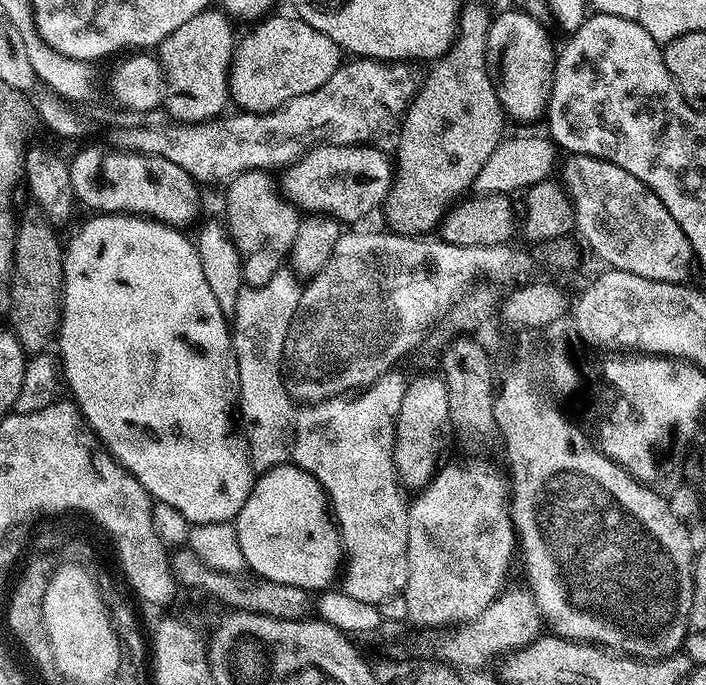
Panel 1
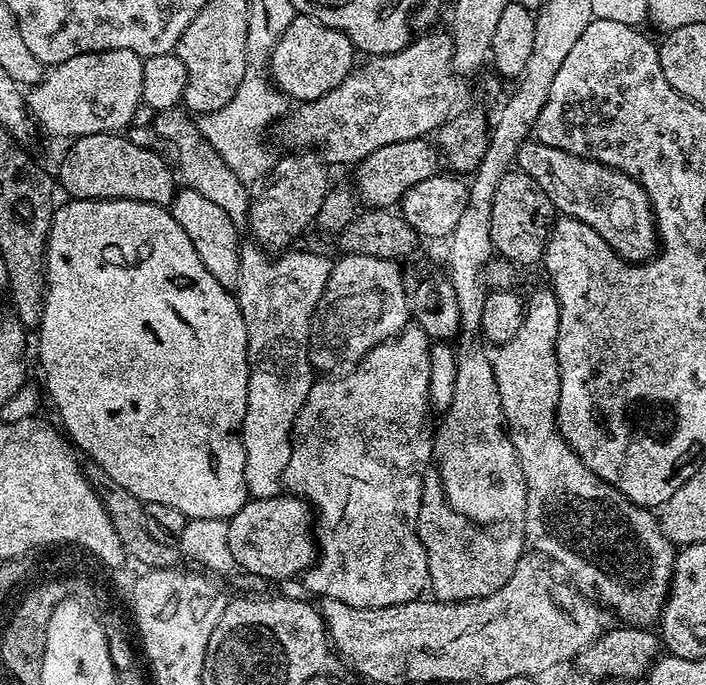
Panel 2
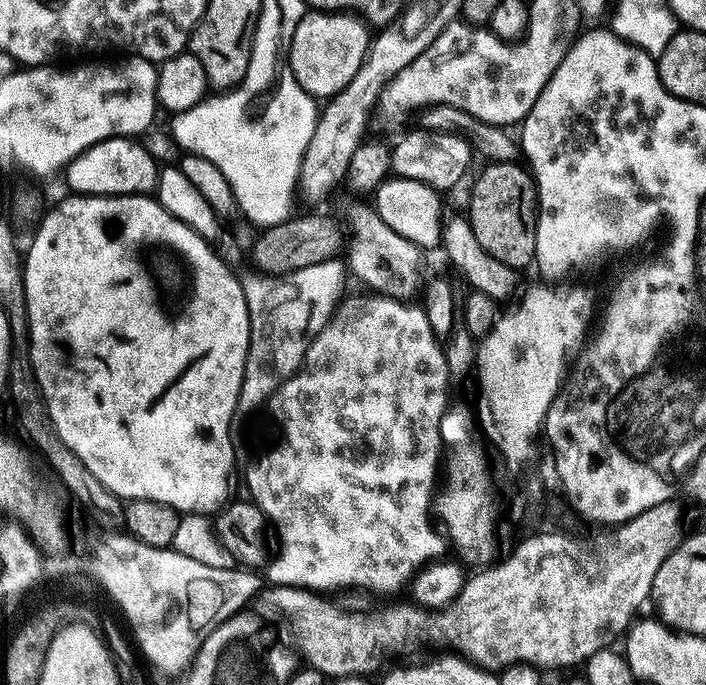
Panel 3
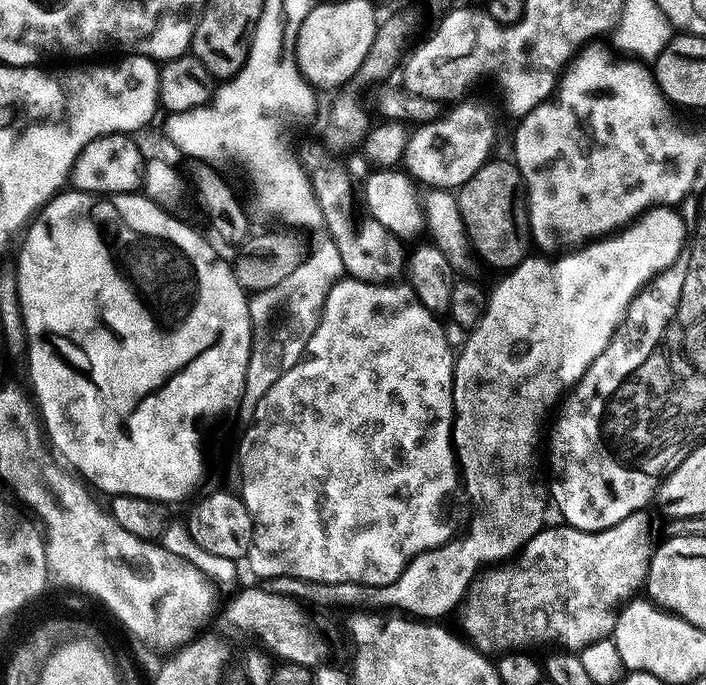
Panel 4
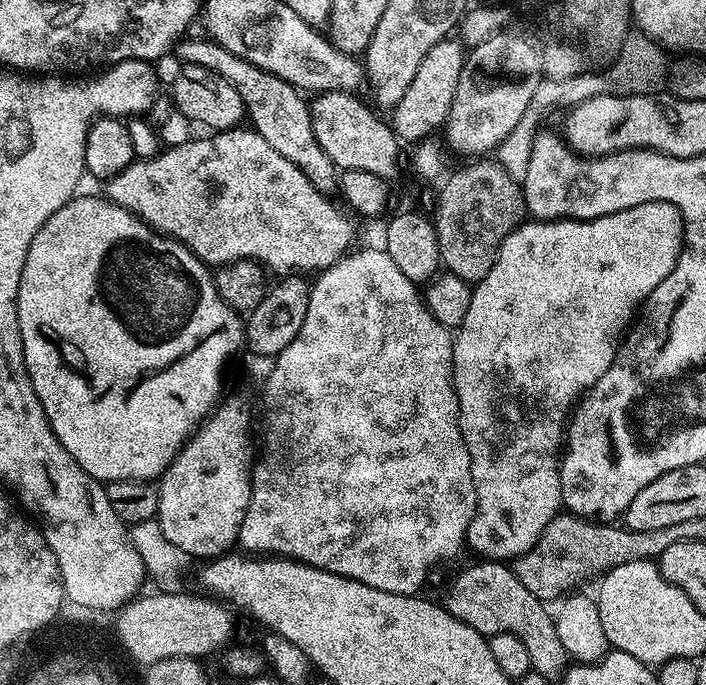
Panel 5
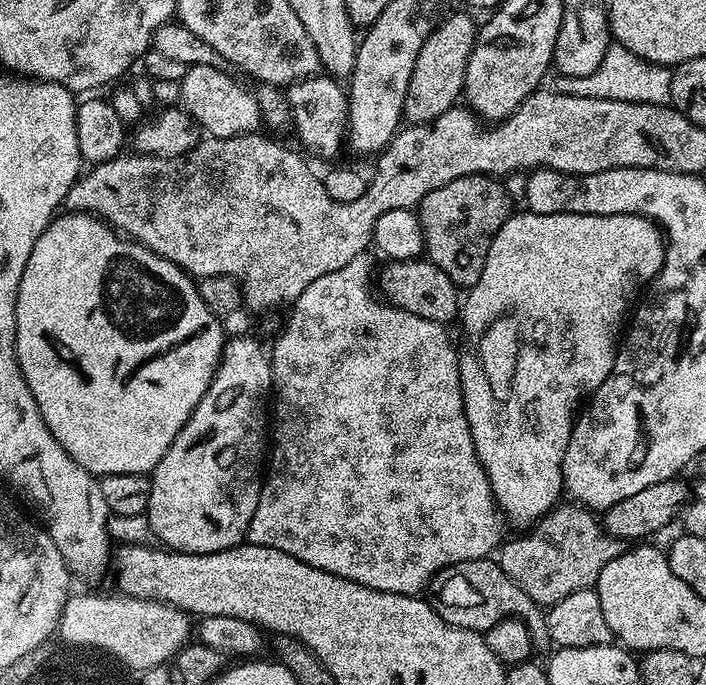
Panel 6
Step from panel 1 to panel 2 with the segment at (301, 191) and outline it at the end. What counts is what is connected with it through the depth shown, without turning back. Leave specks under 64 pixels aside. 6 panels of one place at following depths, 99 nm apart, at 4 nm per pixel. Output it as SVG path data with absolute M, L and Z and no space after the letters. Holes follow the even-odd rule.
M427 139L407 140L406 142L394 142L390 146L382 146L382 150L374 150L359 164L355 165L356 184L355 191L359 199L364 200L365 205L372 208L392 208L399 205L405 194L418 182L426 182L426 178L437 175L442 160L437 149Z

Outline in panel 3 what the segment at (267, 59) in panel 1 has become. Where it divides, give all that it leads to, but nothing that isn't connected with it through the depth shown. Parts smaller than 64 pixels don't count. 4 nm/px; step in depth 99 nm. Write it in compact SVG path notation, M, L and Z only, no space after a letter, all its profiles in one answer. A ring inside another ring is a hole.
M308 10L298 22L293 40L288 46L287 71L292 73L302 90L315 98L338 95L364 62L370 45L367 30L365 21L355 15Z

